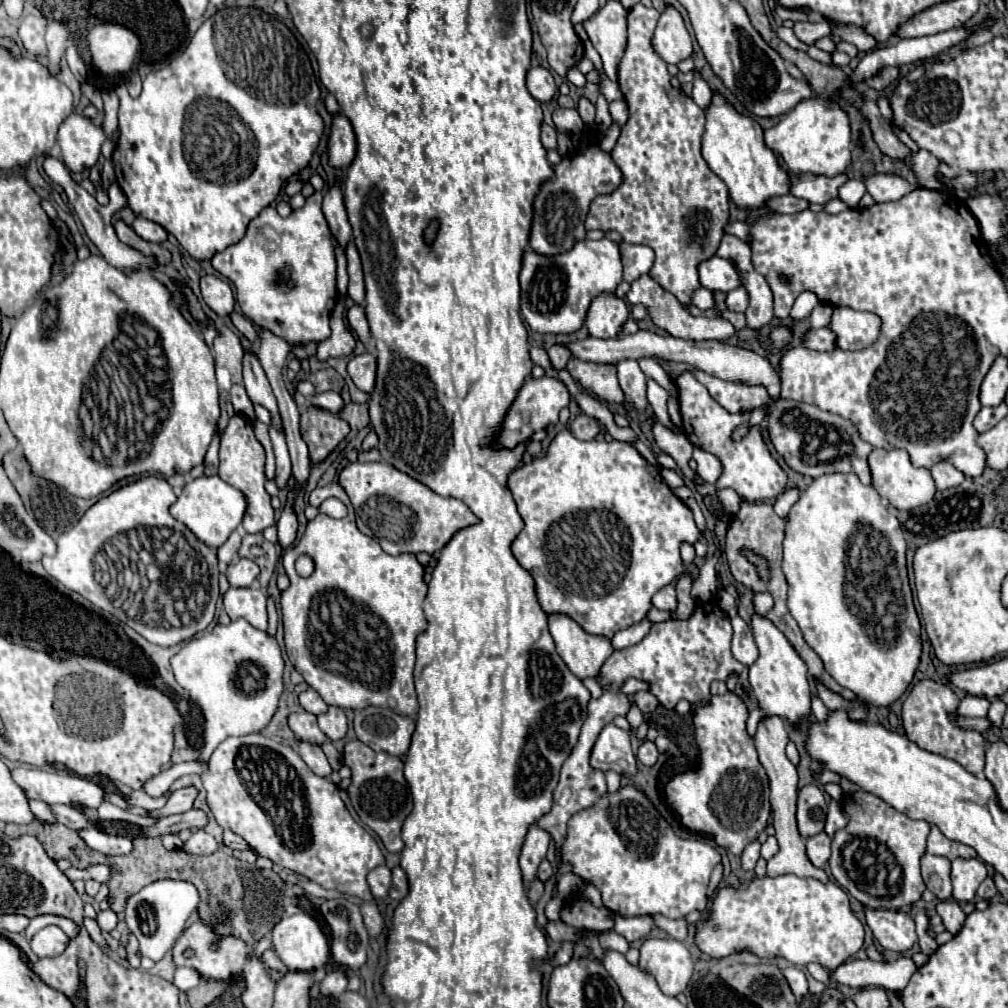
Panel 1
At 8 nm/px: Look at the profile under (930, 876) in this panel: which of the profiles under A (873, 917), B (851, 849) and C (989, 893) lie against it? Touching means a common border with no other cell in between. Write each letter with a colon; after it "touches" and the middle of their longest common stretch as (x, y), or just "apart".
A: apart
B: touches (920, 870)
C: apart

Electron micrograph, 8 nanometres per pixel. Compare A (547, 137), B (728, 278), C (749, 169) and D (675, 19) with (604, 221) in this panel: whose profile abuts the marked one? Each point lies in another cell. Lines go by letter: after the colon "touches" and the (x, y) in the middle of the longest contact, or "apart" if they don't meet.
A: apart
B: touches (699, 265)
C: touches (708, 164)
D: touches (654, 46)

